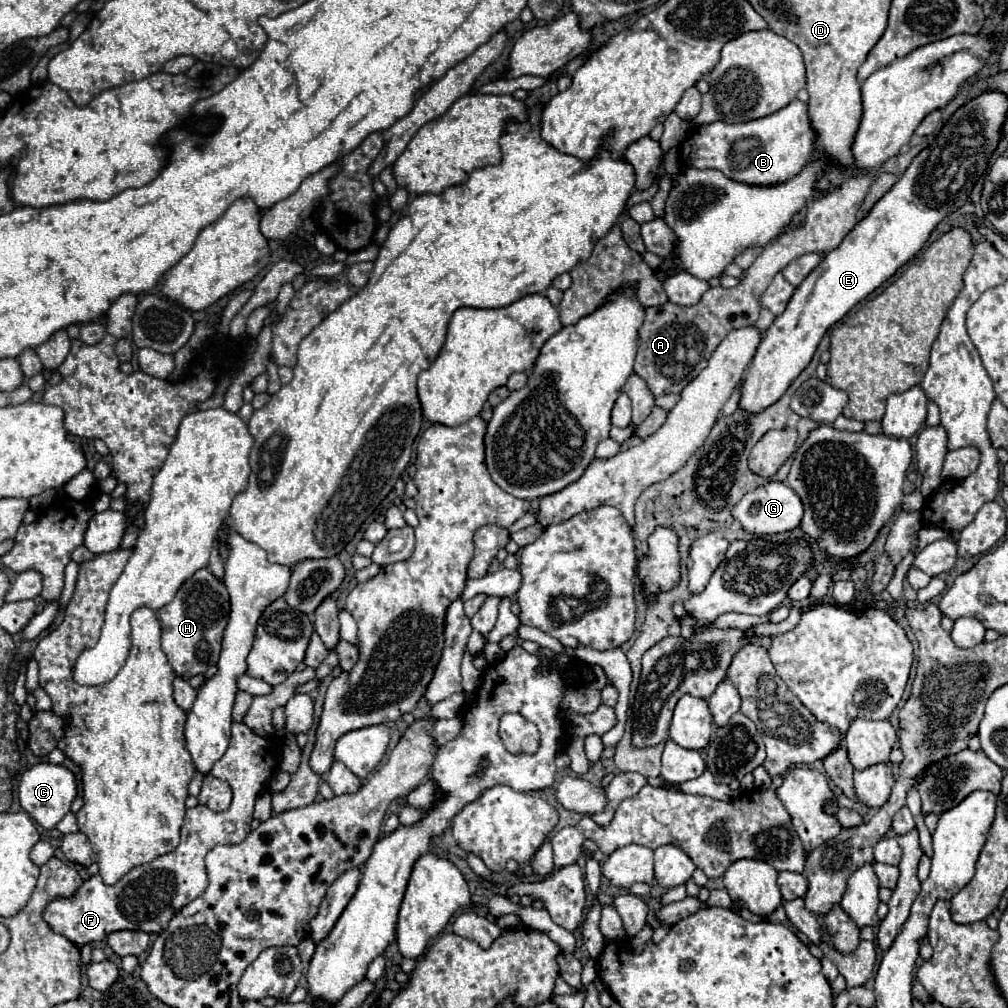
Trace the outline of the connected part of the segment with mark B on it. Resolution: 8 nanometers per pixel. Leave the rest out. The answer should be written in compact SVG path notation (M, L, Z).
M793 100L789 106L757 120L725 124L721 120L703 124L683 144L683 164L697 170L719 170L735 182L749 186L777 186L797 176L813 156L815 132L809 126L807 104Z

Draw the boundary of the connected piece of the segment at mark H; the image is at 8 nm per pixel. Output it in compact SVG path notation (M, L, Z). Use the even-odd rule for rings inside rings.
M207 568L197 570L183 586L177 596L157 610L163 626L161 646L175 674L181 678L191 678L205 674L209 666L215 666L221 652L221 634L229 618L229 596L223 586Z

